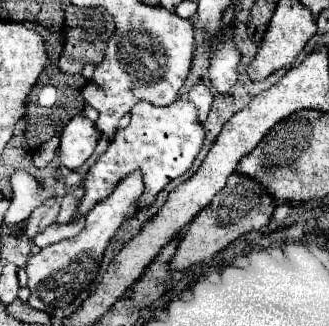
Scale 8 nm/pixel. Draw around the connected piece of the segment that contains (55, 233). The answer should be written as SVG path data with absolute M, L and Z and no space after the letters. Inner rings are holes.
M79 217L71 223L65 223L65 225L59 225L59 223L51 223L49 227L45 227L39 235L35 235L35 245L37 247L47 247L47 245L53 245L57 241L63 241L63 239L71 239L75 237L85 225L85 219Z

